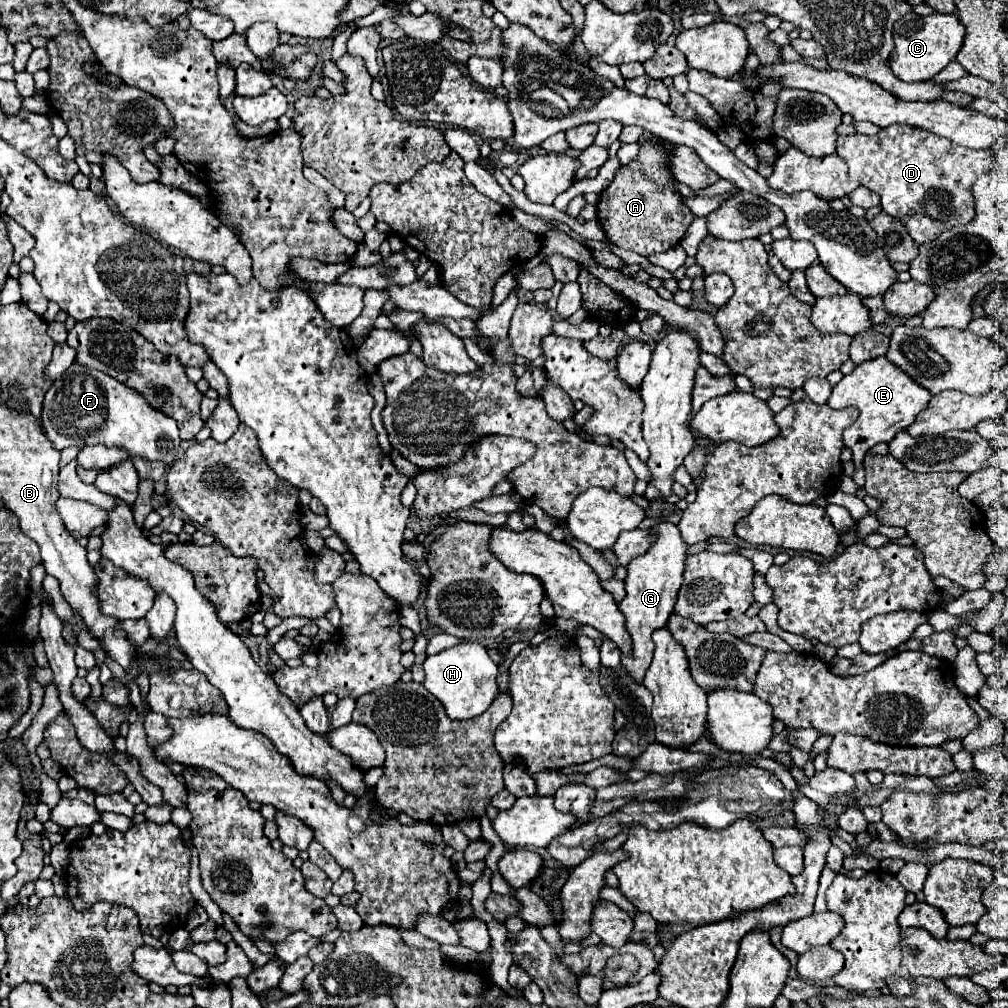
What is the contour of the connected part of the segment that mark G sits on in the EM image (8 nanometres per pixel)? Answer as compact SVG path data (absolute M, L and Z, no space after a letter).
M662 522L658 526L652 526L652 530L656 532L658 538L646 554L634 558L628 564L626 598L618 604L620 612L626 616L626 630L632 638L632 656L622 656L622 668L626 668L626 672L630 672L630 676L638 682L642 682L654 654L652 632L666 626L666 620L674 610L678 590L682 584L682 572L684 572L686 548L688 548L674 524Z

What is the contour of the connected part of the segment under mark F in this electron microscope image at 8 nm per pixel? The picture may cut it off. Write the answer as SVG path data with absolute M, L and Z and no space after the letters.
M78 362L56 378L52 388L46 392L42 406L42 428L58 450L104 444L118 446L130 456L164 460L166 464L172 464L180 450L180 436L174 418L150 408L144 396L126 384Z

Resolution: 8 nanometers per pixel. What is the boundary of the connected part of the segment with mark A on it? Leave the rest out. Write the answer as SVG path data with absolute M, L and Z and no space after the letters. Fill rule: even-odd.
M644 134L638 144L638 156L620 166L610 186L600 194L600 202L596 204L596 220L616 246L632 250L640 256L650 256L674 248L694 220L694 214L686 208L686 204L682 204L678 182L670 176L670 168L666 168L670 144L654 134ZM650 140L658 140L658 144L650 144Z

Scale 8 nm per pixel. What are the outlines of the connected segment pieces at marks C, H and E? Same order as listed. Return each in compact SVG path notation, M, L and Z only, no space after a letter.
M906 14L894 24L894 50L890 54L890 70L904 82L924 82L944 70L962 48L964 28L954 14L918 16Z
M476 642L458 644L452 648L446 648L434 656L428 656L424 662L426 680L424 686L428 692L432 692L442 706L446 708L446 716L450 720L470 720L486 712L494 698L498 696L498 664L488 656L486 648Z
M886 356L866 360L860 366L854 368L852 374L846 374L834 388L830 396L830 406L840 410L854 406L860 410L860 416L852 426L844 430L844 444L854 452L852 462L856 466L856 472L852 474L852 480L856 486L864 486L865 471L862 468L862 460L868 452L878 442L890 442L900 430L906 430L916 416L928 406L932 394L916 384L904 370L900 370L896 364L892 364Z

